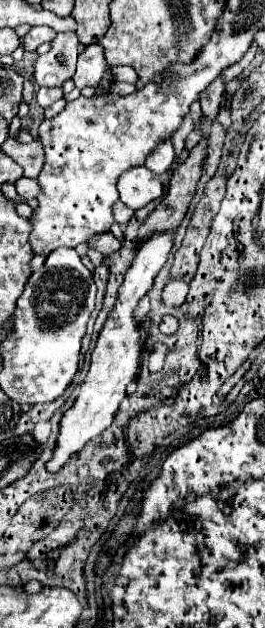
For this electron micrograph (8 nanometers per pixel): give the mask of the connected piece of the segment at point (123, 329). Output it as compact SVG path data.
M107 317L99 333L97 345L91 351L91 367L89 367L85 381L81 383L81 391L73 407L69 407L59 421L59 437L55 441L53 457L45 465L49 473L57 473L69 461L73 453L83 449L87 441L99 437L113 423L111 419L115 417L119 403L125 397L127 385L139 373L141 351L143 347L139 345L139 325L133 319L115 321L113 317Z

